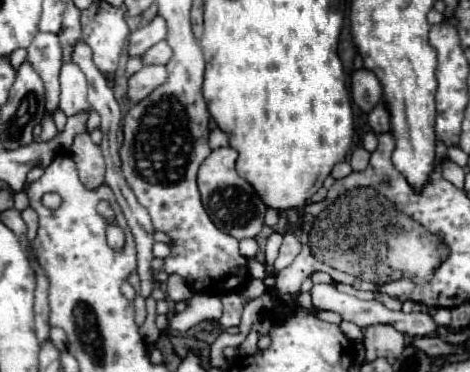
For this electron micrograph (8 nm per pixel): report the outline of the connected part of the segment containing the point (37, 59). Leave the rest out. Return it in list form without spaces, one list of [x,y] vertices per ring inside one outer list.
[[[39,32],[27,48],[27,62],[37,70],[45,84],[45,106],[55,112],[59,106],[59,70],[61,70],[61,46],[57,34]]]

